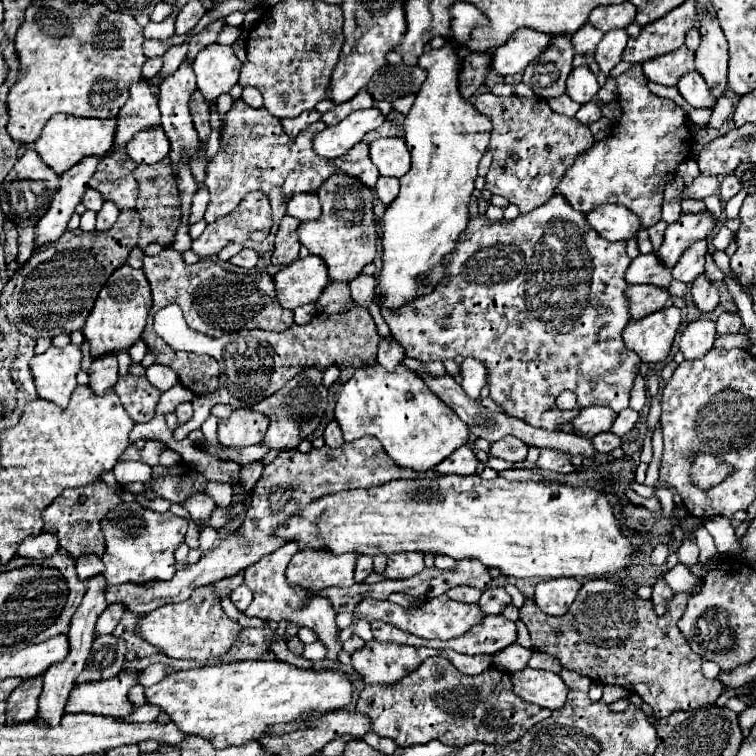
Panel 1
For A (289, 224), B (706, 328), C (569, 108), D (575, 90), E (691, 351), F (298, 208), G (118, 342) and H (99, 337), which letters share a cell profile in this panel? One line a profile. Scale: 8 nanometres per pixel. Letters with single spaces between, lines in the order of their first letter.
A
B E
C
D
F
G H

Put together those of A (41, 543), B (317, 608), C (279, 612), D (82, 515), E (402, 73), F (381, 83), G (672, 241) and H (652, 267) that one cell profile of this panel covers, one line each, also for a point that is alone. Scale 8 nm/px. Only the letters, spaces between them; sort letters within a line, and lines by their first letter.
A
B C
D
E F
G
H

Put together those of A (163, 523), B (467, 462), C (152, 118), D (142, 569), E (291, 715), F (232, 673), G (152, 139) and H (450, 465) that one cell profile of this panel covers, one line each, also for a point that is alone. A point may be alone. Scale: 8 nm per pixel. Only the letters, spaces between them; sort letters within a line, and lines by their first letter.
A D
B H
C
E F
G

